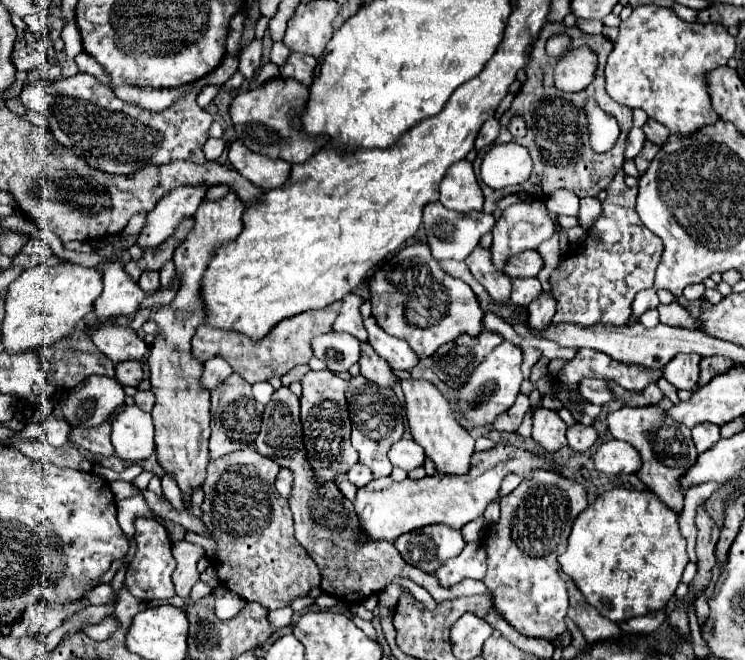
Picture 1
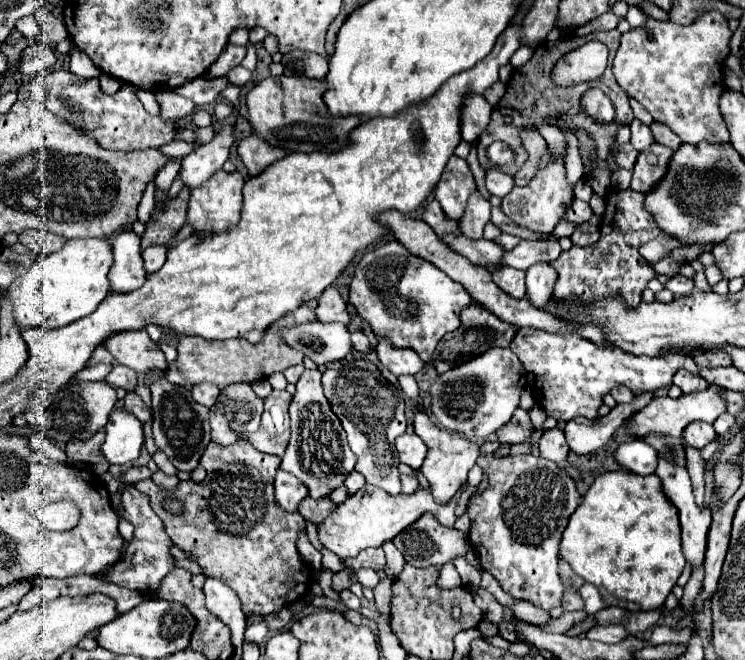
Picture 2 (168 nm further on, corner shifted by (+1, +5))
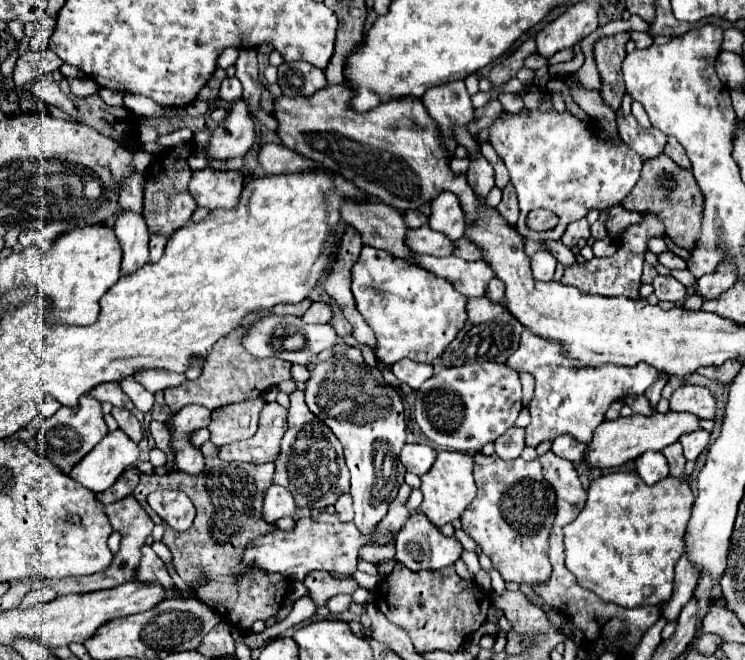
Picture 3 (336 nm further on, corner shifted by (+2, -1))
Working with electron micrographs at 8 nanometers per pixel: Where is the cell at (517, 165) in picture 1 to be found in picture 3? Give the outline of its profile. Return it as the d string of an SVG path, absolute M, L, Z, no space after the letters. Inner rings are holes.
M528 86L520 92L520 96L524 102L524 108L518 114L502 112L490 126L488 142L494 146L498 156L504 160L506 168L510 170L510 182L516 188L516 196L520 202L520 220L516 224L516 230L530 240L560 240L566 226L584 218L590 210L602 212L602 210L608 210L612 206L620 204L630 194L630 190L636 186L644 158L640 154L634 154L634 150L630 150L624 142L610 140L604 134L604 130L594 128L594 132L592 132L590 122L576 118L570 110L566 110L564 114L558 114L556 110L540 112L540 104L544 102L546 94L540 92L538 88ZM532 208L552 210L560 218L558 226L548 232L532 232L526 226L526 216Z

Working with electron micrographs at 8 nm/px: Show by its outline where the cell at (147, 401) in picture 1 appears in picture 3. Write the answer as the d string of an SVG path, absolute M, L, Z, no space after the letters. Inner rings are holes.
M112 408L112 416L114 416L114 420L118 422L118 428L120 428L124 434L128 434L128 438L132 438L134 442L140 442L140 440L144 438L142 426L140 426L138 418L136 418L132 412L128 412L128 410L124 410L124 408Z

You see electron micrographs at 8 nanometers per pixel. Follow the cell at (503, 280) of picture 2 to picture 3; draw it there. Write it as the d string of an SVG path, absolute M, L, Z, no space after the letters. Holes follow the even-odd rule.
M492 278L486 286L486 296L490 296L494 302L504 302L504 284L498 278Z

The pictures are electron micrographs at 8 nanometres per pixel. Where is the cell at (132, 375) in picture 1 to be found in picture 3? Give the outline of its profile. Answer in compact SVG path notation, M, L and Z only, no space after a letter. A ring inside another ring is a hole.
M116 382L96 386L94 390L88 392L88 396L92 396L94 400L98 400L100 404L110 402L112 406L120 406L120 408L124 408L124 410L132 410L132 408L134 408L134 404L130 402L130 398L122 392L120 384L116 384Z

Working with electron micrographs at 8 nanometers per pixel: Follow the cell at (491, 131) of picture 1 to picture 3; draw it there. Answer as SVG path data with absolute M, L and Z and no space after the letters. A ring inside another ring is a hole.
M464 80L434 86L426 90L422 100L428 114L440 124L446 140L452 138L452 124L466 126L470 120L474 120L474 106L470 102L470 94L466 92Z

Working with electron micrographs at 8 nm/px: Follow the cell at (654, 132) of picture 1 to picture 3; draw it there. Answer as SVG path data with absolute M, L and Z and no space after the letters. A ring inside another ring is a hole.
M672 136L668 138L668 144L666 144L664 154L666 154L666 156L670 156L678 166L682 166L682 168L690 170L690 160L688 160L688 156L686 156L686 152L684 152L682 144L678 144Z

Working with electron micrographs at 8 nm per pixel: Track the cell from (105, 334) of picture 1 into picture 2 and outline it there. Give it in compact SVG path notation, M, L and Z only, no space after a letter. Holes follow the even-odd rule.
M145 330L141 332L115 332L103 346L113 354L119 364L133 368L135 372L147 372L149 368L167 370L165 354L155 342L151 342Z

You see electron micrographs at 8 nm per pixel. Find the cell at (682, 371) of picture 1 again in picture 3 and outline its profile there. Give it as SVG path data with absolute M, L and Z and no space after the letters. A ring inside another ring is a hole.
M682 386L670 398L672 412L690 412L702 420L712 420L716 410L716 400L708 388L702 386Z

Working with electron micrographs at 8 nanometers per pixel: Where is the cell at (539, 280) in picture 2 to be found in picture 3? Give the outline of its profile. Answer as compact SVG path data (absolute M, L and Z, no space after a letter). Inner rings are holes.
M546 248L538 250L532 256L532 272L534 272L534 278L538 278L538 280L552 280L554 268L556 268L556 258Z

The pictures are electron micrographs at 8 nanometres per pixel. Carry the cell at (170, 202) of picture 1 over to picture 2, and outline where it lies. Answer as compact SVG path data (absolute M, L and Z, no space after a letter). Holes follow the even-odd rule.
M221 128L209 144L203 144L197 152L189 154L181 162L179 178L187 190L201 188L225 162L229 156L229 148L233 144L233 128Z

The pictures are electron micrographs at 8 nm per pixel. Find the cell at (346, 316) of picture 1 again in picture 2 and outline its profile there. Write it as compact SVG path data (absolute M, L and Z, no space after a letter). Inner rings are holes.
M331 286L321 294L317 306L317 318L321 322L343 322L343 324L351 322L351 316L347 312L347 302L337 288Z

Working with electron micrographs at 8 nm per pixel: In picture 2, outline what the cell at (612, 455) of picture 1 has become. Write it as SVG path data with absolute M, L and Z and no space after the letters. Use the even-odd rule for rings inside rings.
M631 440L631 442L619 444L615 452L615 460L625 470L641 476L653 474L657 468L657 452L649 448L649 444L645 444L643 440Z

